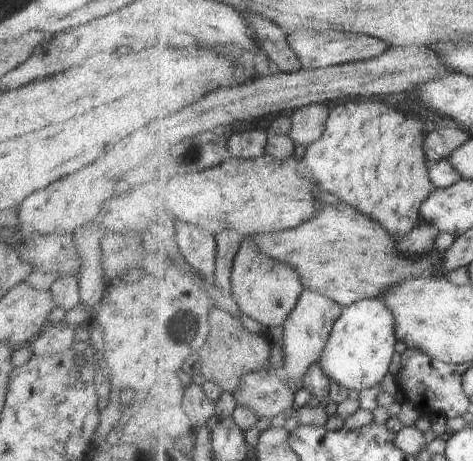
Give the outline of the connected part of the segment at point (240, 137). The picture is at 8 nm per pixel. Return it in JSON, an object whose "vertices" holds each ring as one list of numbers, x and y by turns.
{"vertices":[[267,129,236,133,229,138,230,151,240,159,264,157,268,154,269,136]]}

